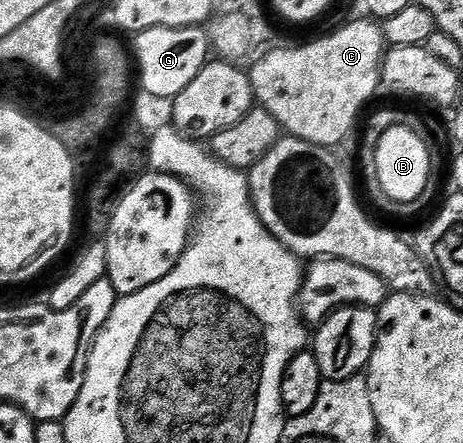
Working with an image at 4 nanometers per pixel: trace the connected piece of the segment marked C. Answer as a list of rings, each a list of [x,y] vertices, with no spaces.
[[[365,20],[354,21],[311,45],[298,45],[295,49],[271,48],[253,62],[254,70],[249,70],[248,76],[257,104],[267,109],[289,136],[299,137],[313,145],[338,147],[353,131],[358,116],[360,121],[362,108],[373,99],[374,92],[379,92],[382,63],[388,48],[383,26],[377,20]]]

